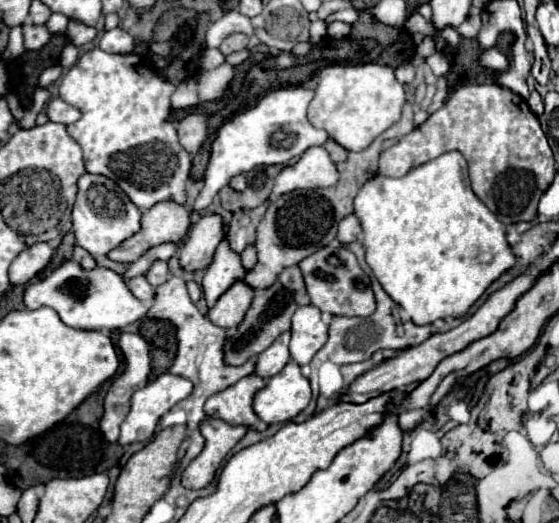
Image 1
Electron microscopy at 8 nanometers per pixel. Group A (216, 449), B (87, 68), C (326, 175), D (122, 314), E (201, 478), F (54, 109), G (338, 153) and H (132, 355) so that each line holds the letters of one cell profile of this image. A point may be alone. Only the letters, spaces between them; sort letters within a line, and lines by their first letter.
A E
B
C
D
F
G
H

